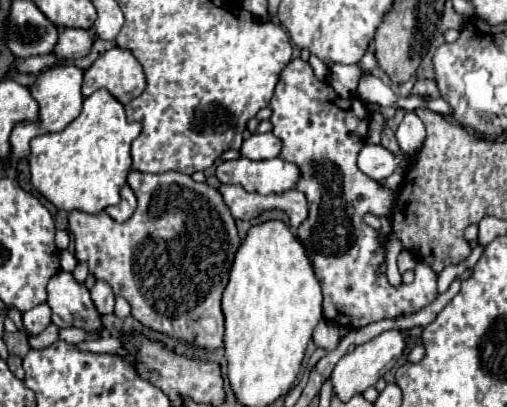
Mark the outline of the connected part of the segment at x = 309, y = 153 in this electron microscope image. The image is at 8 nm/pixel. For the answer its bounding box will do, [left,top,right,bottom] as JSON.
[215,57,437,329]

